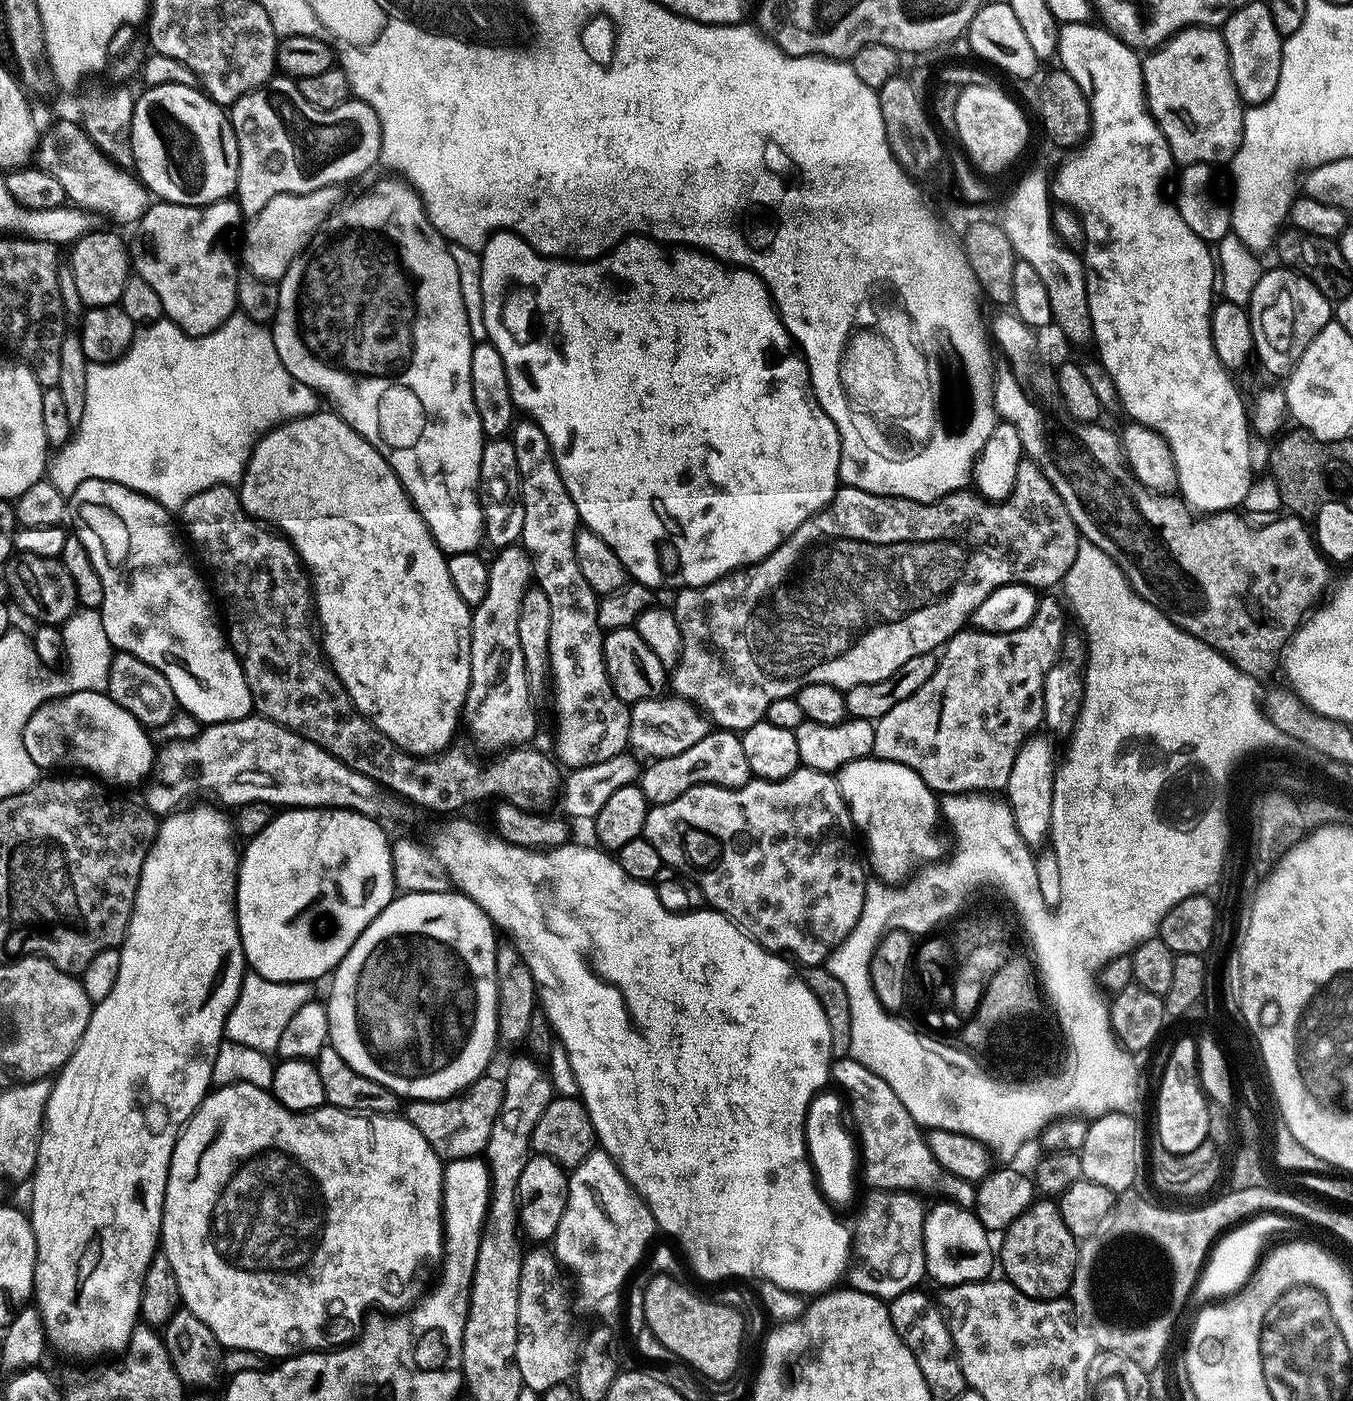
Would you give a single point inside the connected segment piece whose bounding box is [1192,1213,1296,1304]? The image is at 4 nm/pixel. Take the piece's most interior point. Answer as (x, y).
(1230, 1262)

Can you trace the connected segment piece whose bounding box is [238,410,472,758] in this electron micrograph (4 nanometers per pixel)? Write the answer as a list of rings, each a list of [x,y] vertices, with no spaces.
[[[317,410],[311,416],[288,420],[256,443],[255,450],[248,458],[244,479],[238,485],[240,501],[253,520],[261,521],[281,533],[300,557],[300,563],[304,565],[310,577],[314,616],[318,621],[319,635],[322,637],[323,655],[344,689],[348,691],[354,706],[363,716],[368,717],[368,721],[375,728],[382,730],[382,734],[386,734],[386,738],[390,738],[390,742],[394,742],[396,747],[404,752],[411,752],[414,756],[432,758],[444,752],[453,743],[452,735],[455,734],[456,727],[459,729],[462,724],[464,703],[470,686],[472,608],[462,602],[458,590],[454,590],[454,581],[450,579],[448,569],[448,556],[436,545],[436,540],[420,516],[420,511],[412,505],[408,491],[402,486],[386,458],[382,458],[375,446],[366,442],[366,438],[362,438],[362,434],[358,434],[342,417],[336,415],[335,411],[327,411]]]

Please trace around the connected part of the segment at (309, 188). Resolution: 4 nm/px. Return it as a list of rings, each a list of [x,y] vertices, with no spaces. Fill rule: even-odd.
[[[283,74],[273,75],[267,84],[247,92],[231,105],[230,119],[238,142],[240,165],[234,193],[241,213],[251,218],[278,194],[313,192],[319,188],[344,186],[347,180],[356,180],[363,172],[377,167],[380,158],[380,123],[378,114],[366,102],[350,98],[334,110],[318,110],[302,98],[299,83]]]

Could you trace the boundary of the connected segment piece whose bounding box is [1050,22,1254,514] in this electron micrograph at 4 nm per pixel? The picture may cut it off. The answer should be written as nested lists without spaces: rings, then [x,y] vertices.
[[[1096,22],[1060,24],[1056,56],[1059,67],[1068,72],[1070,78],[1074,78],[1074,82],[1078,82],[1078,86],[1082,86],[1082,90],[1088,95],[1090,118],[1092,119],[1092,128],[1088,131],[1087,139],[1075,150],[1069,151],[1065,155],[1068,157],[1061,162],[1056,177],[1054,175],[1051,177],[1050,192],[1059,203],[1066,204],[1075,210],[1080,215],[1080,221],[1084,224],[1084,250],[1082,253],[1082,259],[1086,265],[1084,281],[1088,284],[1088,305],[1092,319],[1094,348],[1100,351],[1098,360],[1104,365],[1114,382],[1118,404],[1124,407],[1128,414],[1127,419],[1150,426],[1156,432],[1161,432],[1171,446],[1178,470],[1179,495],[1193,509],[1202,514],[1239,509],[1246,498],[1246,490],[1250,490],[1254,479],[1254,473],[1252,473],[1253,437],[1250,435],[1250,416],[1246,411],[1246,400],[1244,404],[1239,390],[1236,389],[1235,382],[1232,381],[1233,373],[1225,368],[1223,362],[1218,358],[1212,341],[1213,277],[1218,265],[1214,259],[1213,249],[1205,240],[1198,238],[1198,234],[1194,234],[1194,230],[1190,230],[1190,226],[1186,226],[1186,222],[1182,222],[1182,214],[1178,214],[1175,203],[1169,197],[1167,200],[1160,193],[1160,187],[1163,186],[1168,171],[1174,168],[1174,161],[1162,130],[1148,113],[1148,100],[1144,96],[1144,70],[1141,57],[1138,55],[1137,49],[1123,44],[1114,33],[1109,32],[1107,28]]]

